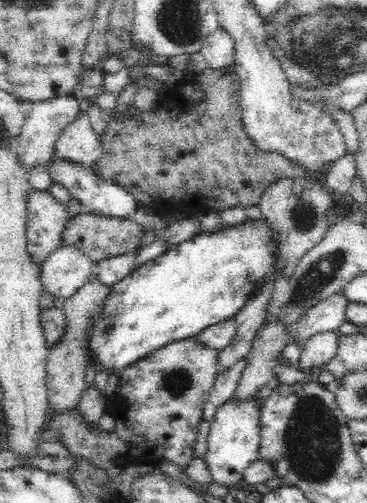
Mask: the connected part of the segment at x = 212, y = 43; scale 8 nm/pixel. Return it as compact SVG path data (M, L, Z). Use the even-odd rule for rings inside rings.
M217 29L201 47L201 55L207 68L219 69L233 66L235 41L225 29Z

